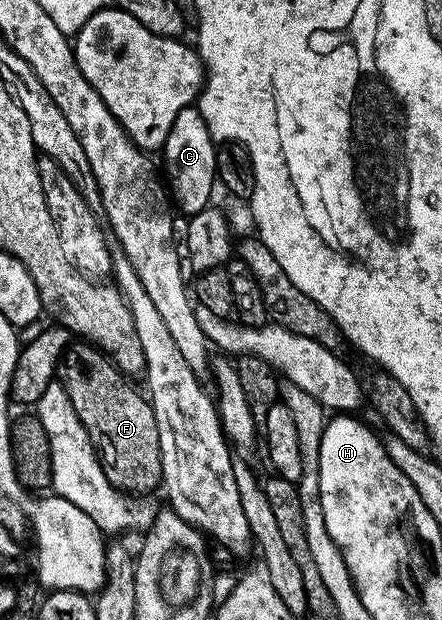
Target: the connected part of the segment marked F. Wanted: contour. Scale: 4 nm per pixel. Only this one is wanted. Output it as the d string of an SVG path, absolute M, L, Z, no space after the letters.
M88 343L70 344L57 362L55 377L67 391L67 399L71 399L71 407L75 407L75 415L79 415L79 423L83 423L110 483L125 495L149 495L153 488L158 488L159 423L155 423L148 396L142 390L140 393L100 349Z

